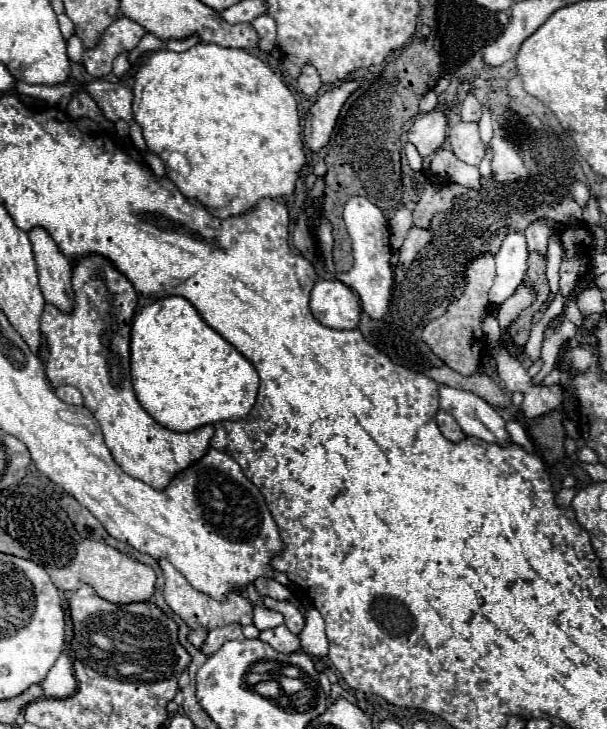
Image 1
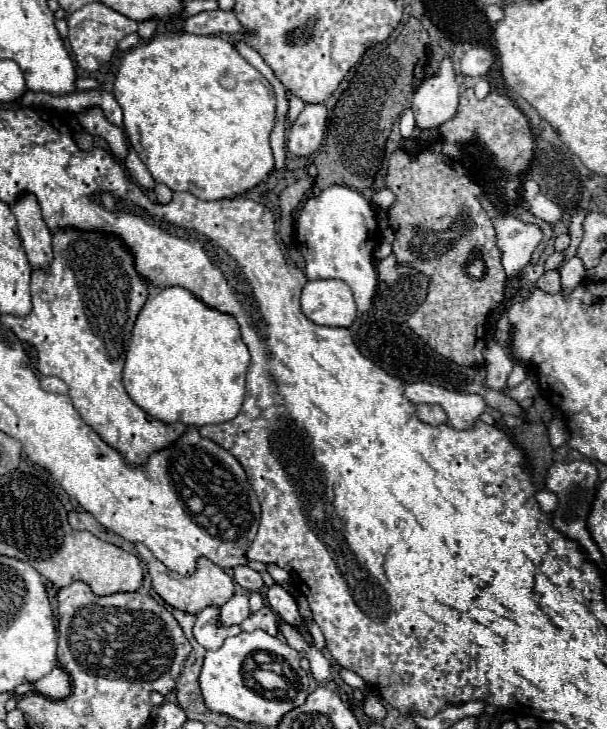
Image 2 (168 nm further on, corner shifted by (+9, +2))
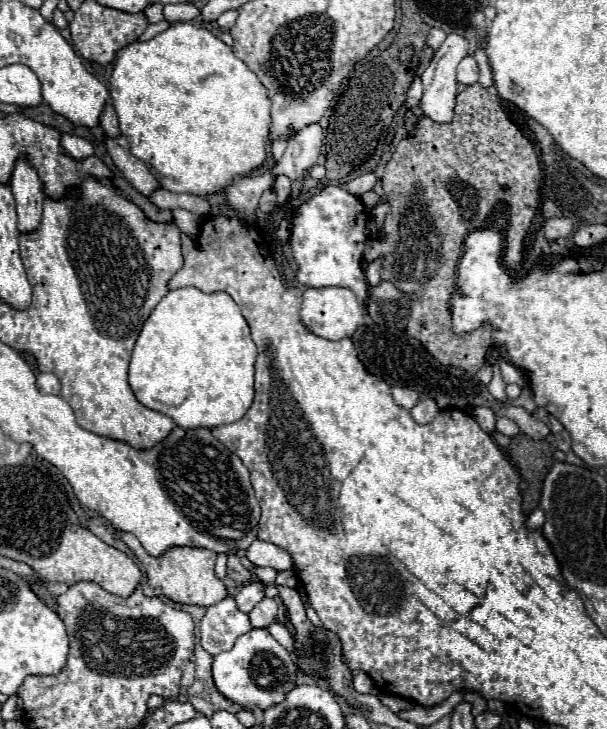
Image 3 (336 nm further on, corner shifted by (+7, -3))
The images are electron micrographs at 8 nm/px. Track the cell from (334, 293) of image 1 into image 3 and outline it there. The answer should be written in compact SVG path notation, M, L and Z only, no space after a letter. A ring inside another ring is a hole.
M306 288L304 302L300 310L302 324L316 336L326 340L342 340L350 338L356 328L362 324L366 316L366 308L356 300L356 294L348 288Z

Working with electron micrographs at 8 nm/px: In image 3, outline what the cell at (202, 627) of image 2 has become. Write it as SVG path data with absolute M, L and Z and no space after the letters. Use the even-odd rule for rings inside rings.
M226 596L218 604L210 606L200 620L200 642L212 656L230 650L238 636L252 630L246 612L238 610L232 596Z

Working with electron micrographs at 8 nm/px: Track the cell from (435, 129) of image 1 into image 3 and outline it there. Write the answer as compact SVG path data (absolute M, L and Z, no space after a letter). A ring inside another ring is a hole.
M448 34L434 52L428 68L422 72L422 112L434 122L452 120L452 104L456 102L456 66L468 56L468 40L460 34Z

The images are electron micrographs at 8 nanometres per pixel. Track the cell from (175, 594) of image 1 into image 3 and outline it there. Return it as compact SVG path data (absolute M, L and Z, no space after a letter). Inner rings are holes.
M116 530L116 536L120 540L126 542L126 546L136 554L136 558L140 560L140 564L146 570L148 576L148 584L150 586L160 586L160 592L168 598L172 598L174 602L182 602L182 604L198 604L198 606L212 606L216 602L220 602L226 596L226 586L222 580L216 578L214 574L214 562L216 562L216 552L212 550L204 550L204 548L190 548L190 546L182 546L182 548L168 548L162 556L150 556L142 544L138 542L136 536L132 536L130 532L120 532Z

